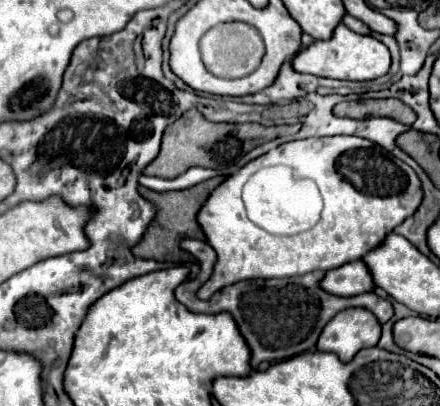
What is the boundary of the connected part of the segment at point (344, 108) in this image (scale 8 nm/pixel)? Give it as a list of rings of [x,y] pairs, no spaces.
[[[361,100],[361,102],[341,102],[333,110],[337,116],[367,118],[367,116],[387,116],[411,126],[415,122],[415,112],[407,108],[401,100]]]

